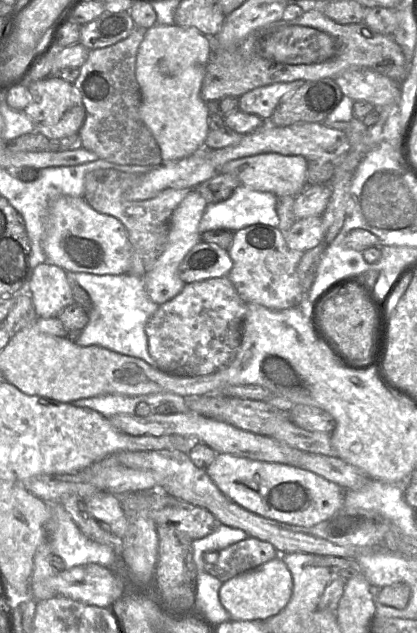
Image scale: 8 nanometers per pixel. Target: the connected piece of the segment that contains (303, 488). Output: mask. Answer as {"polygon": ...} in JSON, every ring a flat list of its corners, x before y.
{"polygon":[[217,453,205,471,219,490,234,503,259,516,289,525,312,527,344,507,346,491,341,486,292,465]]}

